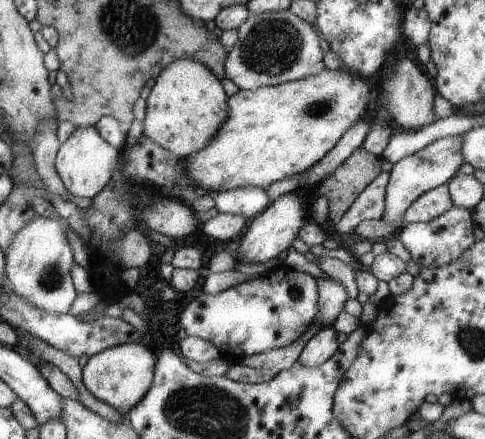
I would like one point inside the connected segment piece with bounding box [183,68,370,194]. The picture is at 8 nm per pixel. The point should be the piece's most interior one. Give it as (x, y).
(273, 133)

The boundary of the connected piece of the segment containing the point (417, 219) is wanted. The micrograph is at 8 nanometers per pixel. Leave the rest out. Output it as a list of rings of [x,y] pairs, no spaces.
[[[448,183],[441,184],[419,196],[404,214],[405,224],[422,223],[435,219],[454,205]]]

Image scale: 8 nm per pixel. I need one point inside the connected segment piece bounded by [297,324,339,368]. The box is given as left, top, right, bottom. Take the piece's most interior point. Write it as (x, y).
(323, 345)

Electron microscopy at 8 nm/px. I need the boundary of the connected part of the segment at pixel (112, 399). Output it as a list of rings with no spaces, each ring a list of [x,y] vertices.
[[[138,341],[119,344],[89,358],[82,368],[82,380],[98,400],[114,408],[132,410],[151,390],[157,362],[155,352],[147,345]]]

